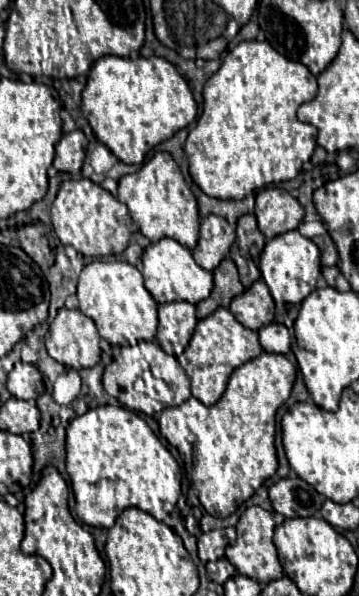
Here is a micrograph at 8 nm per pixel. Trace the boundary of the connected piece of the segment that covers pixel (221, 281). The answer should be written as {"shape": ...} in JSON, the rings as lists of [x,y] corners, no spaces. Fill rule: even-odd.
{"shape":[[[231,259],[221,261],[221,265],[213,271],[213,275],[215,275],[213,293],[209,295],[209,299],[205,299],[205,301],[201,301],[201,305],[197,305],[197,317],[199,319],[209,317],[219,307],[227,307],[233,297],[243,293],[243,285],[239,281],[237,267]]]}

